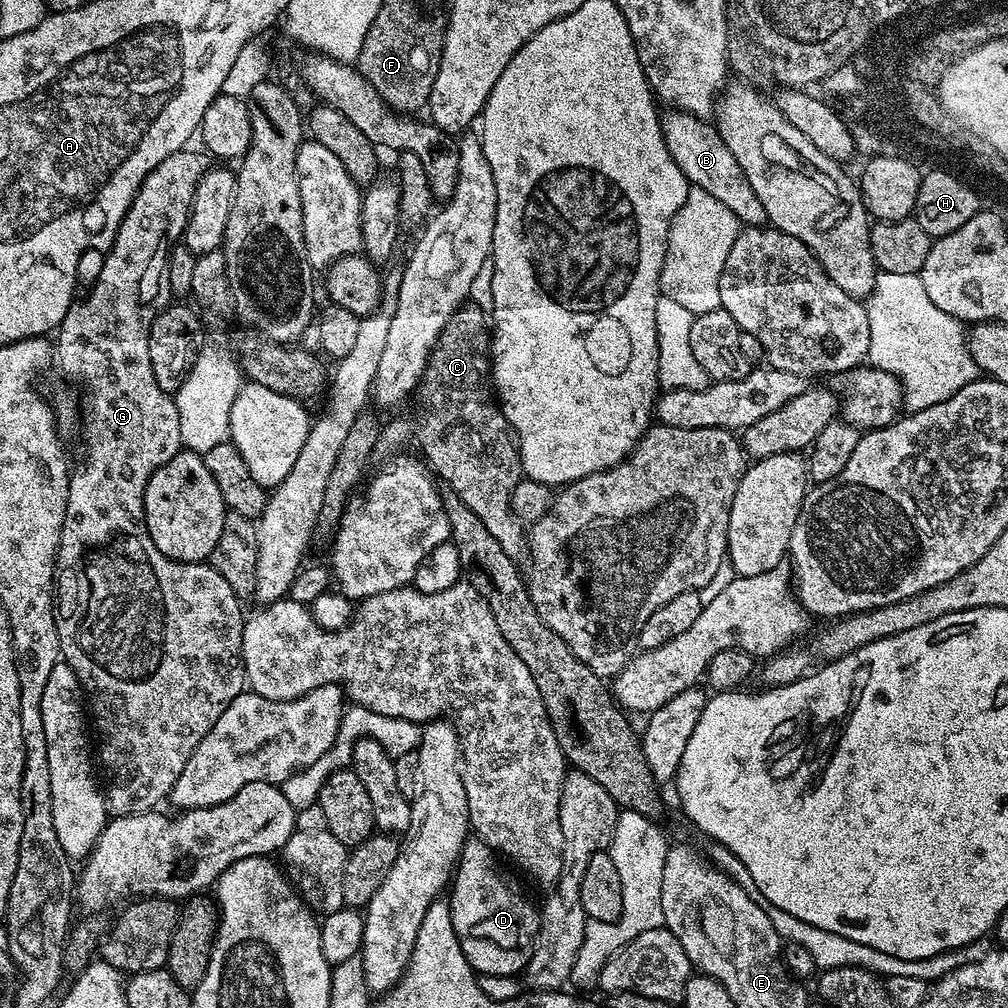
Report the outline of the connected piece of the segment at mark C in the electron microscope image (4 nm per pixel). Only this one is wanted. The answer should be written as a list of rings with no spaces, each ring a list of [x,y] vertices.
[[[463,305],[444,327],[440,341],[434,346],[426,370],[415,388],[417,417],[414,420],[414,436],[418,444],[420,440],[427,467],[441,481],[444,479],[448,483],[447,491],[458,494],[458,498],[466,502],[466,506],[482,520],[482,526],[490,530],[498,546],[502,546],[508,556],[520,558],[526,552],[526,528],[512,512],[514,486],[518,486],[522,479],[520,450],[515,435],[509,429],[508,420],[494,399],[494,388],[490,383],[490,345],[486,314],[476,305]]]

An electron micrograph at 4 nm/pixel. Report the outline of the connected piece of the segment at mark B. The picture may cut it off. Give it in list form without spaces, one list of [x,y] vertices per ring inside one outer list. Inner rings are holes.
[[[668,110],[660,117],[662,134],[674,162],[682,170],[692,188],[706,190],[706,194],[714,194],[726,210],[730,210],[740,219],[741,225],[760,226],[768,219],[766,210],[762,210],[762,202],[758,202],[758,194],[754,194],[754,186],[746,178],[742,166],[738,166],[738,158],[730,154],[730,146],[722,142],[720,133],[707,119],[692,116],[688,112]]]

